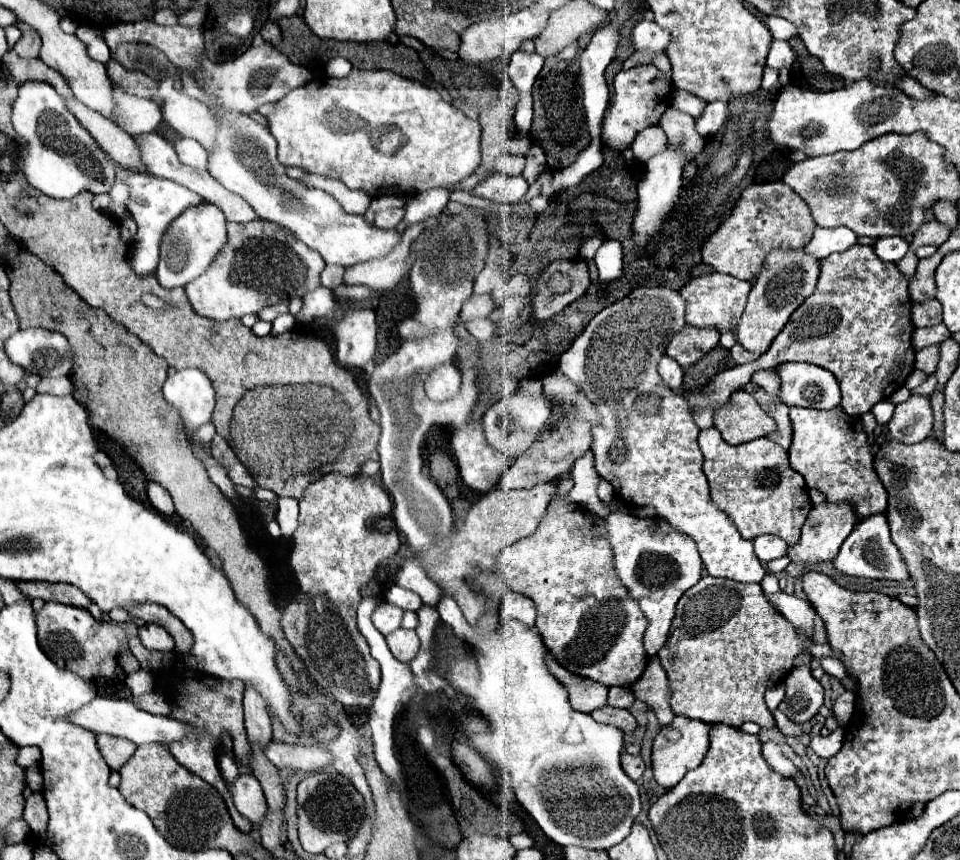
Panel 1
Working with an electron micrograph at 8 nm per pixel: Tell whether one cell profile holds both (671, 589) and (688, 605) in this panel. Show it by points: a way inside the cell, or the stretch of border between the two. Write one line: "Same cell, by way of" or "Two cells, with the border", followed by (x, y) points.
Two cells, with the border (657, 656), (668, 640), (678, 601), (688, 589), (691, 589), (700, 581), (701, 577)

